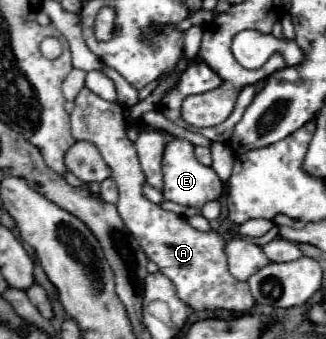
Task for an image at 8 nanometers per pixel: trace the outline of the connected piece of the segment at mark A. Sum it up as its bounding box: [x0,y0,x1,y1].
[71,87,255,313]

